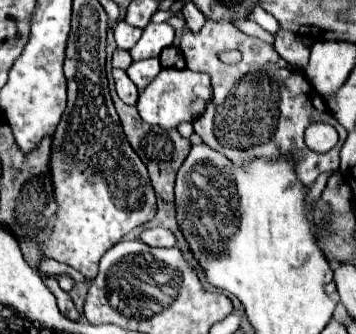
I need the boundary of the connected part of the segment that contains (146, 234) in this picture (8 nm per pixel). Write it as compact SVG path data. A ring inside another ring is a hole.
M144 229L140 233L140 241L144 241L146 245L154 245L154 247L172 247L174 235L168 229Z

